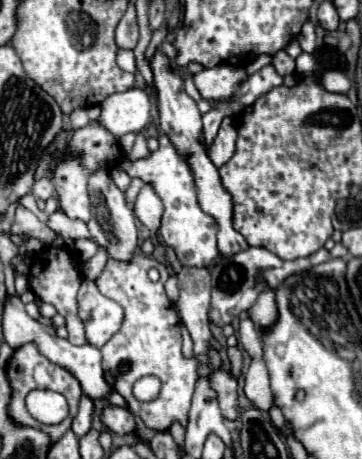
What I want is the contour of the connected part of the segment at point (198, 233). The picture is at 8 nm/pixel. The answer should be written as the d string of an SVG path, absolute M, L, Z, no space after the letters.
M160 135L158 143L160 147L154 153L150 153L150 157L138 159L138 161L124 159L120 167L130 177L138 177L144 183L152 185L154 193L162 199L164 213L160 221L160 235L164 243L176 251L180 263L186 267L208 267L210 269L218 257L218 249L216 249L218 225L214 217L204 213L198 205L196 183L192 177L192 169L188 169L188 161L184 161L180 153L176 153L176 147L172 145L172 141L168 141L166 135Z

